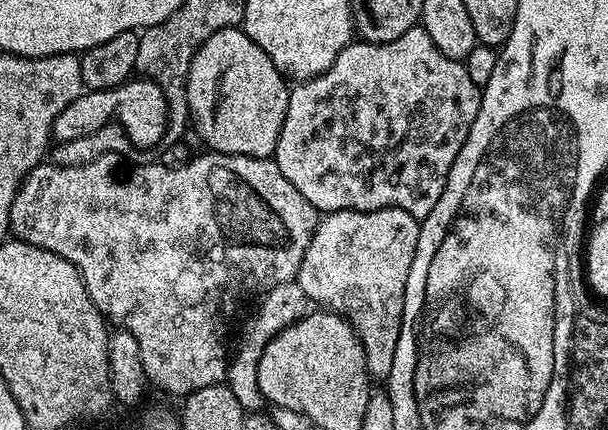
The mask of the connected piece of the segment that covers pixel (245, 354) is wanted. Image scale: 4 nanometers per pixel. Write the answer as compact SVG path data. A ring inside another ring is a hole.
M283 283L277 287L271 287L268 291L263 292L264 300L260 303L260 308L249 317L244 323L244 332L240 335L240 348L235 348L228 364L228 374L226 376L226 385L238 397L238 401L244 406L245 412L252 413L257 410L256 407L262 403L262 396L258 389L258 361L264 352L264 346L268 340L275 337L276 332L295 323L297 319L309 310L310 300L306 293L297 283Z

